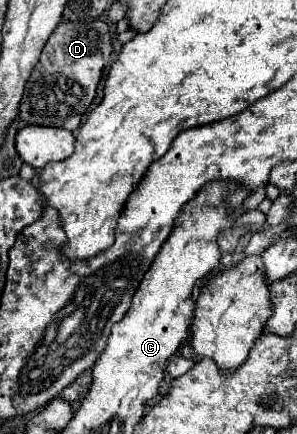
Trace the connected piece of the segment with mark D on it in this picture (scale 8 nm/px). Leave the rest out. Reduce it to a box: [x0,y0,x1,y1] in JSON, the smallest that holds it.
[19,19,111,131]

